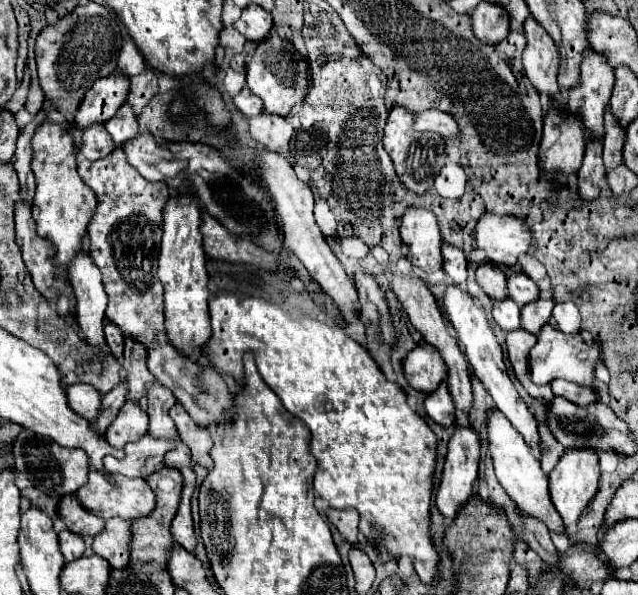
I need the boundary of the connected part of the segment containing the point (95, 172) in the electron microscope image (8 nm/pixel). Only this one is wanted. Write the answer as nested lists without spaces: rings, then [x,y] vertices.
[[[113,149],[109,157],[99,161],[81,159],[77,169],[99,201],[89,223],[89,255],[99,267],[105,293],[109,295],[105,311],[107,319],[119,325],[125,337],[145,345],[149,351],[149,371],[161,385],[171,389],[191,419],[197,419],[199,425],[201,419],[215,419],[215,425],[219,427],[217,419],[233,409],[235,393],[229,391],[215,369],[193,361],[175,349],[165,331],[163,285],[157,277],[157,257],[163,235],[163,207],[169,199],[167,185],[143,179],[137,169],[129,165],[123,149]]]

